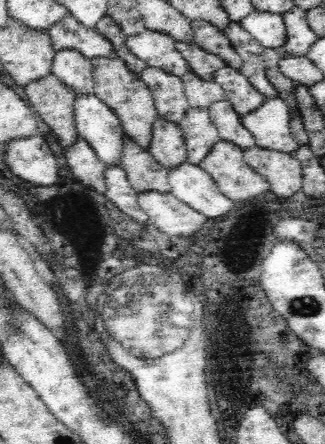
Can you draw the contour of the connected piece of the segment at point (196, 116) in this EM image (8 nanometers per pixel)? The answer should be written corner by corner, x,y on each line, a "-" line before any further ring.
190,108
179,125
185,140
186,161
199,165
209,149
221,139
216,126
210,120
209,108

